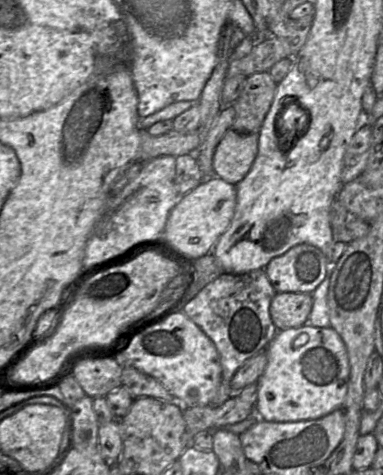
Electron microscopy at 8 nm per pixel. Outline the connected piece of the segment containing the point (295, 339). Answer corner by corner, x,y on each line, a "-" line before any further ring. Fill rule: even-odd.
303,325
278,331
264,350
267,365
257,380
255,410
268,422
319,419
342,409
350,373
348,353
340,335
331,327

